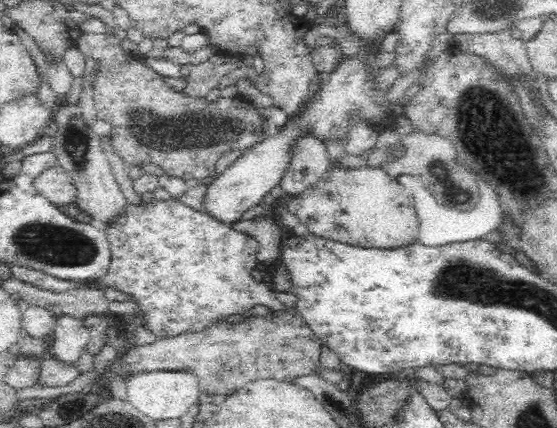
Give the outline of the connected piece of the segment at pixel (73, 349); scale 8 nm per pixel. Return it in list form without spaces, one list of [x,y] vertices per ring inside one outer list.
[[[62,314],[56,317],[53,333],[54,342],[49,345],[48,352],[65,365],[75,368],[81,355],[85,352],[89,338],[83,320]]]

